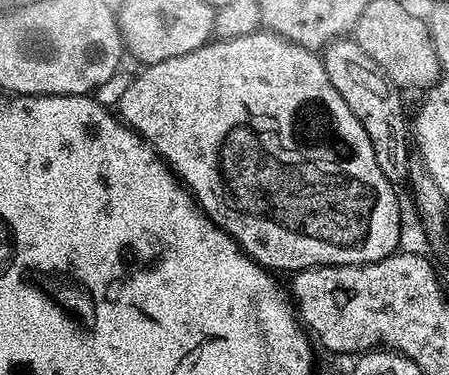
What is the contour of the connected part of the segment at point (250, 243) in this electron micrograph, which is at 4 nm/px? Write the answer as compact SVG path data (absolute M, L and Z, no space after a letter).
M259 30L231 40L211 39L204 46L164 62L156 62L141 69L139 76L131 79L128 91L120 97L116 115L126 127L137 132L154 150L154 155L163 160L170 171L185 184L195 204L216 227L224 230L238 243L246 255L251 256L259 266L275 273L303 272L306 268L323 268L333 264L374 264L399 251L398 239L402 236L402 212L398 209L395 185L380 170L376 162L376 150L364 134L364 126L348 110L348 102L340 98L336 86L332 86L317 51L301 48L269 30Z

